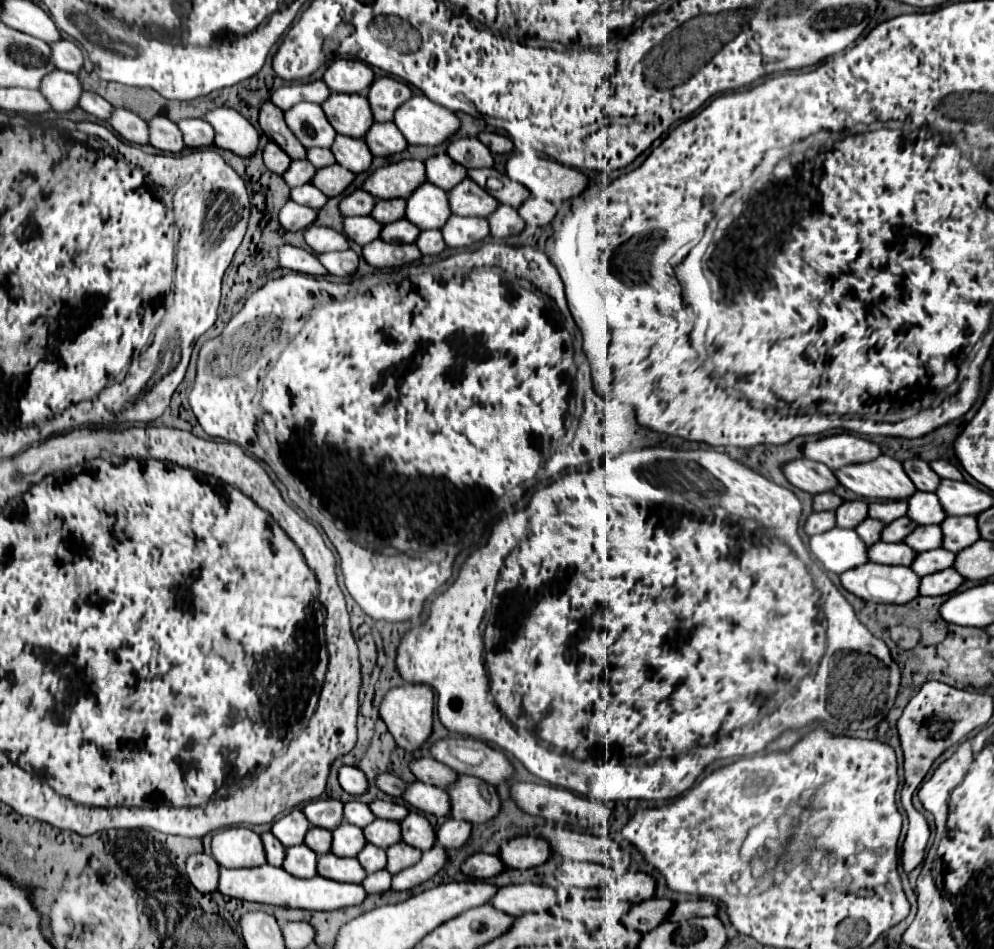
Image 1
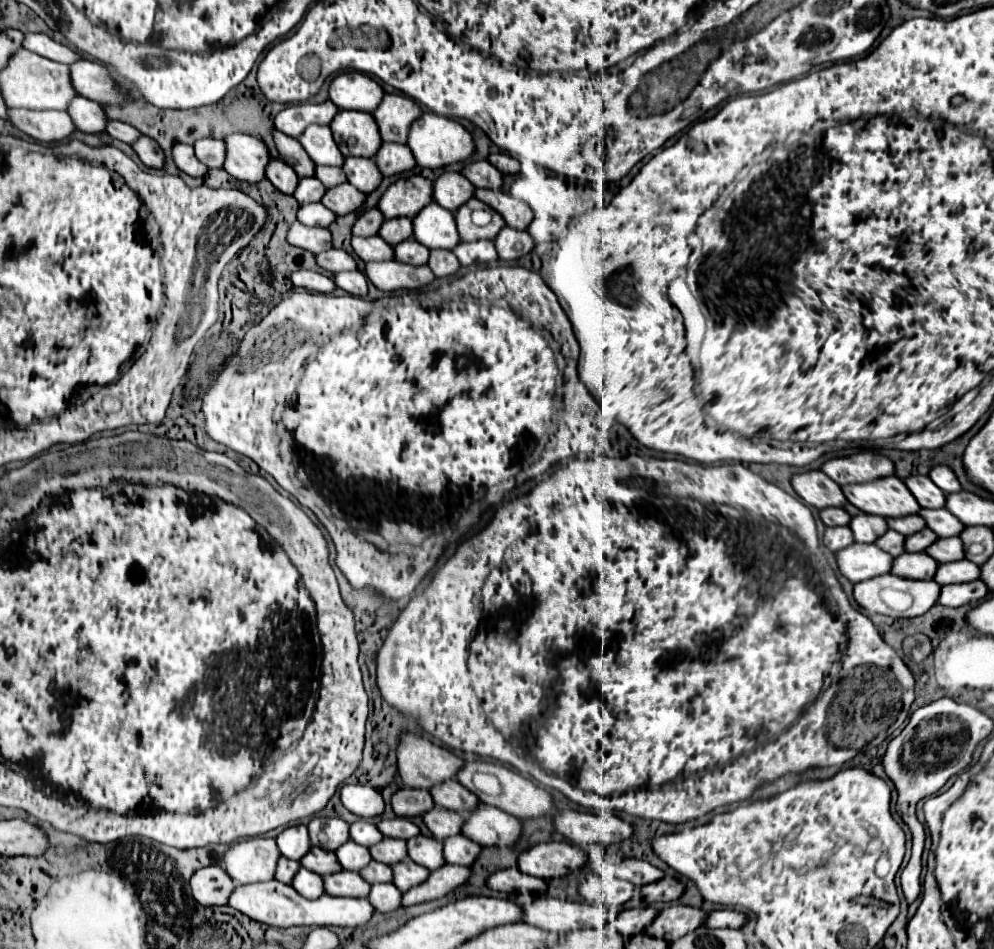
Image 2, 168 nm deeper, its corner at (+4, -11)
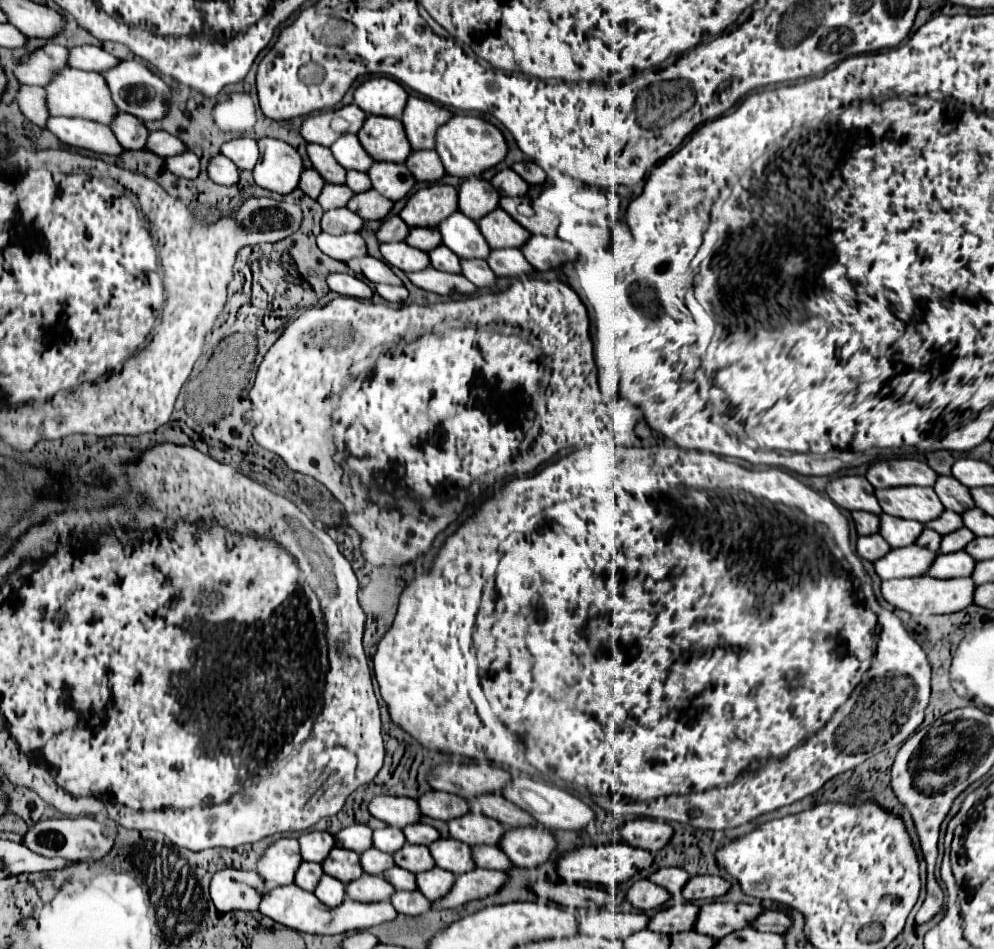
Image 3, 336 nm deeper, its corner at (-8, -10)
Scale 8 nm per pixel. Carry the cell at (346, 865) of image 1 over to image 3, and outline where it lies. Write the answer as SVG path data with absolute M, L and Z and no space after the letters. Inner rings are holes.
M362 874L360 878L346 884L346 896L356 902L382 902L388 900L392 892L392 884L374 874Z

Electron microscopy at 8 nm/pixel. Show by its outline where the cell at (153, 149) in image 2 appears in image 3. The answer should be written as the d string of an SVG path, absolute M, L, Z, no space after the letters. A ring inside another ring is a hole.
M190 150L180 152L176 156L168 156L168 158L164 158L164 162L172 174L182 176L182 178L196 178L200 172L200 162L198 162L196 154Z

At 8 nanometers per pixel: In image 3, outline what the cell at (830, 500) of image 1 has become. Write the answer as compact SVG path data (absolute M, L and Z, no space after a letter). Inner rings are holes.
M850 512L852 522L858 534L874 534L878 532L878 516L870 512Z

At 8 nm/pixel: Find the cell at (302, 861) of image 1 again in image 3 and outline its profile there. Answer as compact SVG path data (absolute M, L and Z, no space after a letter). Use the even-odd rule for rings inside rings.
M322 874L322 878L320 878L314 894L316 894L318 900L322 900L328 906L336 906L336 904L340 904L346 898L344 896L344 884L338 882L338 880L334 880L328 874Z

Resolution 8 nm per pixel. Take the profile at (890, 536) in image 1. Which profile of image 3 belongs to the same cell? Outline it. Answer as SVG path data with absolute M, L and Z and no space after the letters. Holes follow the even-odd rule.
M958 528L958 530L942 536L940 552L942 552L942 554L946 554L946 552L958 552L958 550L962 550L964 544L968 544L972 538L974 538L974 534L972 534L968 528Z

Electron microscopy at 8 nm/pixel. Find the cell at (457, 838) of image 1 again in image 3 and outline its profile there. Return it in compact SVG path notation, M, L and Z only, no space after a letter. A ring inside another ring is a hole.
M476 844L470 848L472 850L472 860L476 866L480 868L490 868L490 870L508 870L512 866L512 862L508 860L508 856L504 856L504 852L500 852L500 848L496 846L488 846L488 844Z

